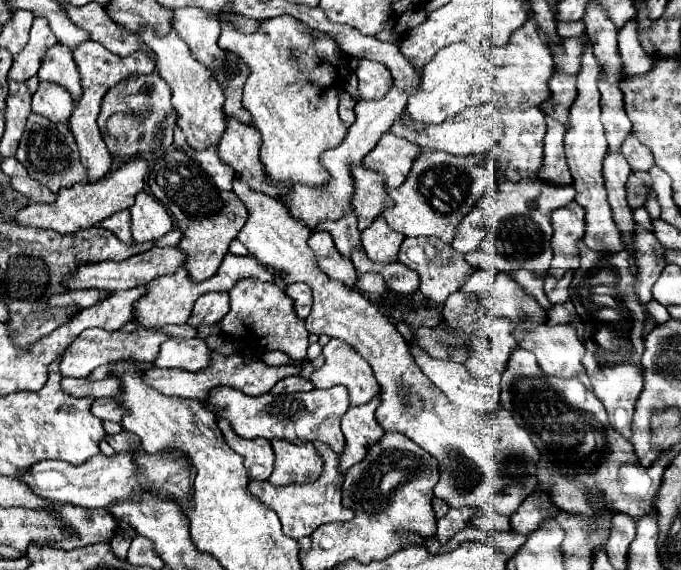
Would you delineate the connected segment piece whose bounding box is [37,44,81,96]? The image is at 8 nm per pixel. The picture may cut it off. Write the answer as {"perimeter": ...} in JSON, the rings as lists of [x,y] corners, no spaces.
{"perimeter":[[[55,44],[53,48],[49,48],[41,60],[41,70],[37,72],[37,76],[39,80],[61,84],[71,92],[71,96],[77,96],[77,92],[81,92],[77,66],[73,64],[73,56],[67,46]]]}

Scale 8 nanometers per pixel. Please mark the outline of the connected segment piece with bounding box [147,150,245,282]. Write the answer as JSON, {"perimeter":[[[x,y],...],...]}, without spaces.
{"perimeter":[[[183,150],[157,158],[147,182],[153,196],[165,204],[179,224],[183,238],[177,250],[187,256],[183,268],[187,270],[191,282],[211,278],[221,264],[221,256],[227,254],[229,242],[237,236],[241,224],[245,224],[245,206],[237,200],[237,196],[233,196],[233,192],[221,192],[215,188],[211,178],[199,168],[199,164],[191,162]]]}

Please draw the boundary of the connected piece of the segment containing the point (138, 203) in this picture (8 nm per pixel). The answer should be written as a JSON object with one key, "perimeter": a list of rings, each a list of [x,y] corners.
{"perimeter":[[[145,190],[137,194],[135,204],[129,208],[129,212],[131,212],[131,236],[135,238],[135,242],[157,240],[173,226],[173,220],[165,212],[165,208]]]}

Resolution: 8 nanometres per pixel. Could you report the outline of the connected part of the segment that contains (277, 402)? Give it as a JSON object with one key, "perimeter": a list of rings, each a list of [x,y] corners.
{"perimeter":[[[335,386],[329,390],[311,390],[305,394],[261,394],[261,396],[245,396],[243,392],[237,392],[235,388],[213,388],[209,392],[207,404],[215,408],[217,420],[225,418],[231,422],[233,432],[241,438],[279,438],[287,440],[291,444],[307,444],[307,442],[323,442],[333,452],[341,454],[341,448],[345,444],[343,432],[341,432],[341,418],[345,410],[349,408],[349,396],[345,388]]]}

